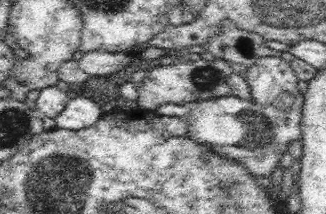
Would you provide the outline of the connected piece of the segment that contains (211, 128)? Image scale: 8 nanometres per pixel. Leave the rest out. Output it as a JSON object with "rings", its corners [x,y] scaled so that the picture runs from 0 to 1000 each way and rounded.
{"rings":[[[813,262],[764,313],[748,341],[770,411],[770,463],[739,467],[702,439],[666,463],[632,463],[598,481],[534,486],[512,481],[479,509],[479,523],[503,542],[549,542],[574,561],[574,636],[598,668],[623,678],[653,710],[748,771],[748,790],[782,822],[825,822],[859,762],[859,734],[880,715],[880,687],[905,650],[923,650],[923,551],[929,500],[929,439],[911,416],[914,360],[893,299],[862,266]]]}

